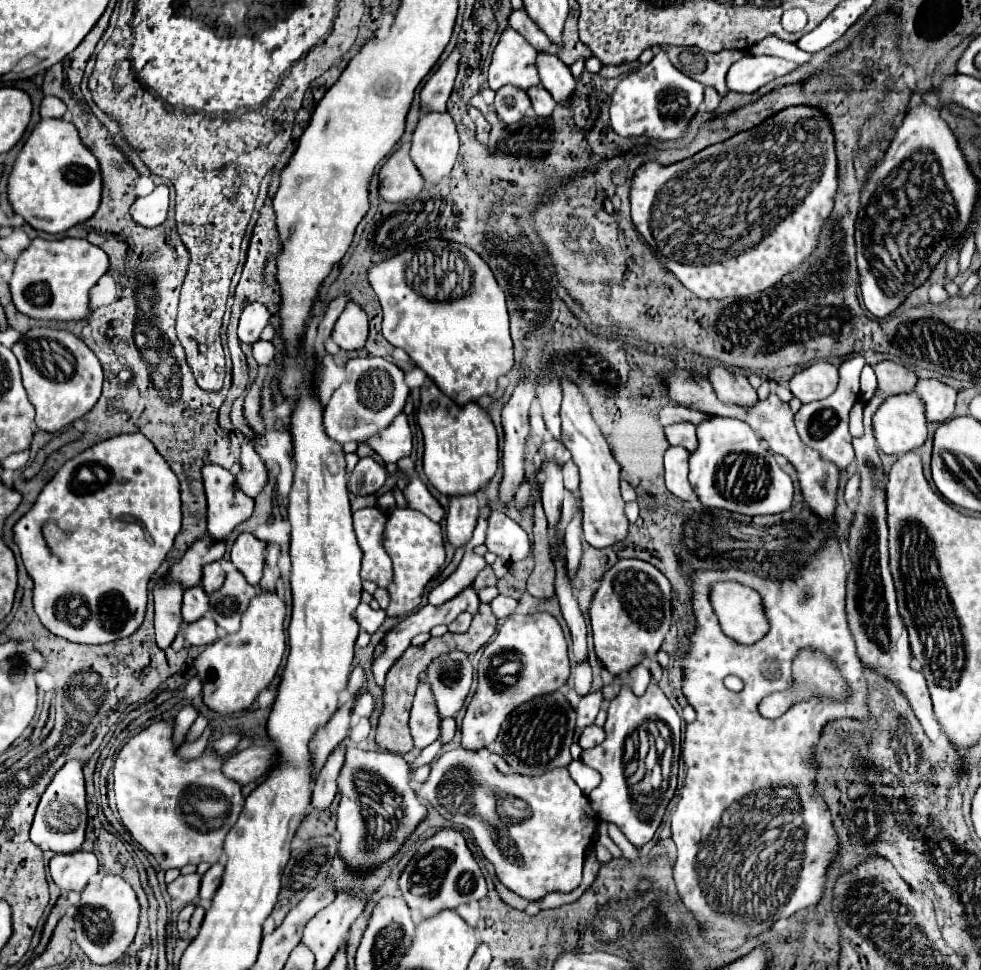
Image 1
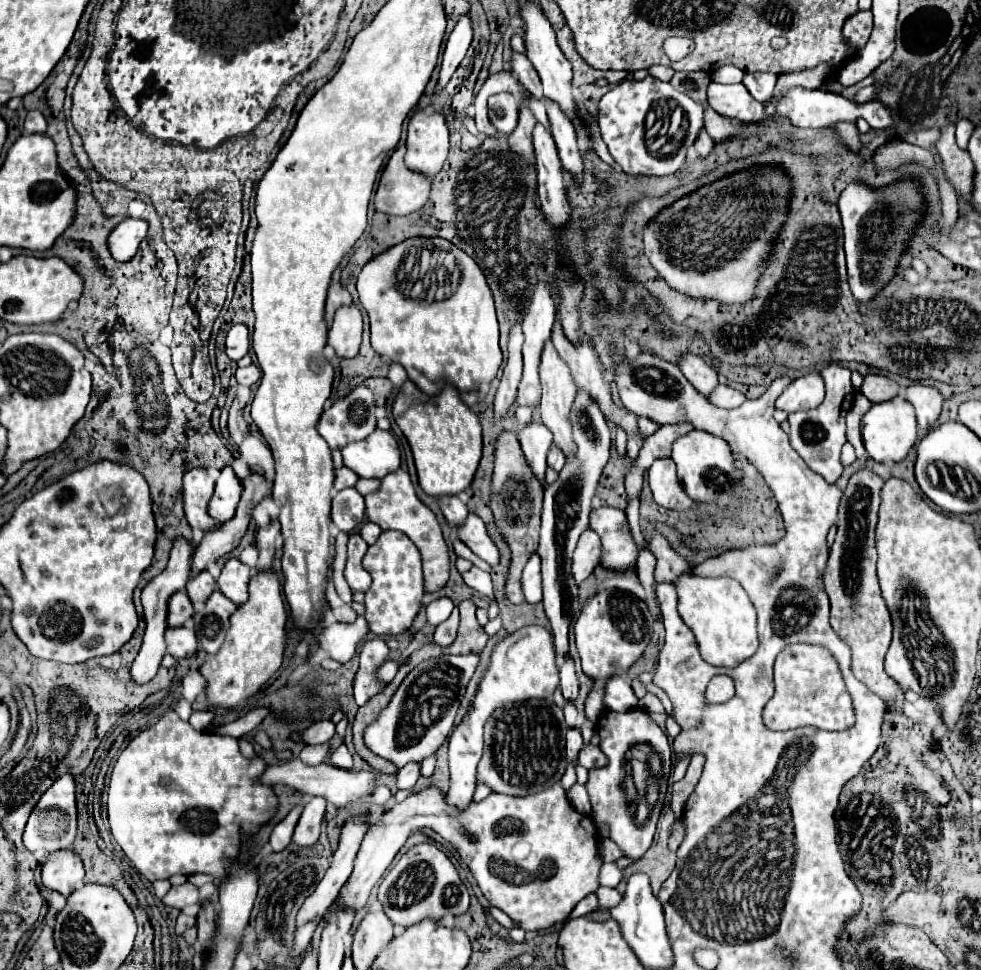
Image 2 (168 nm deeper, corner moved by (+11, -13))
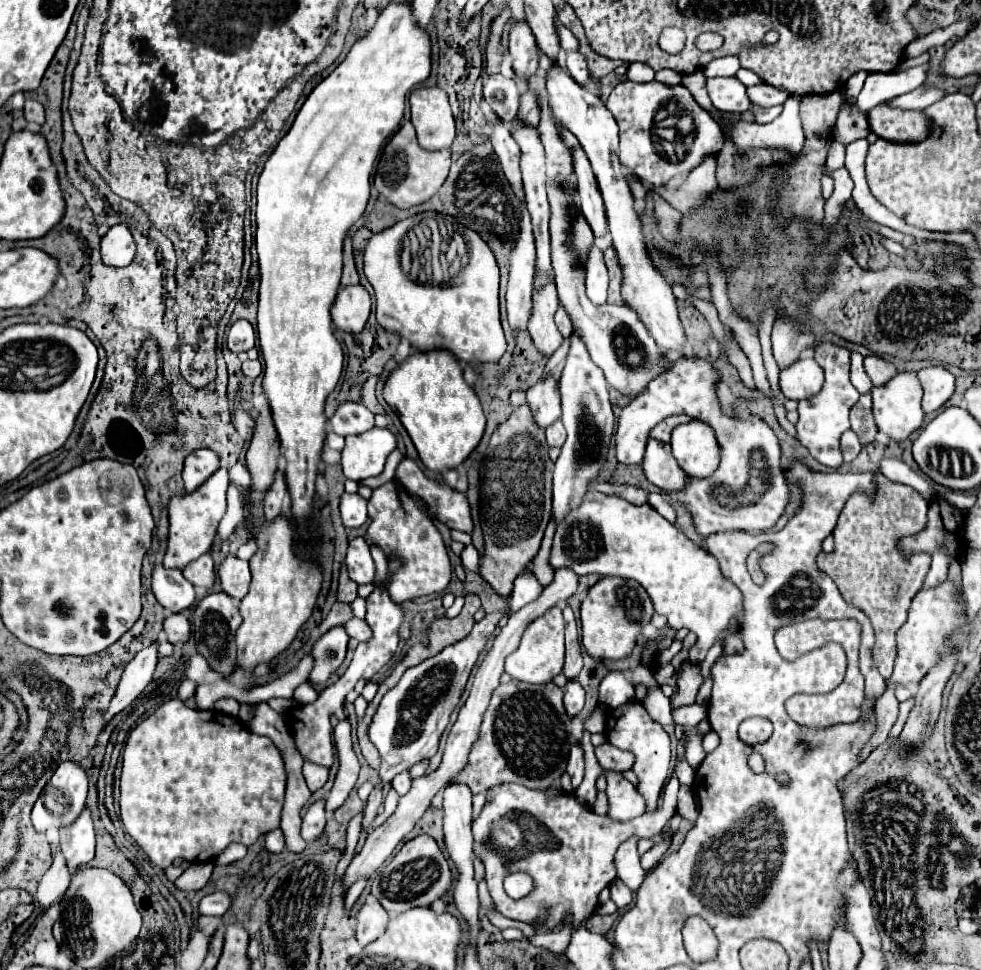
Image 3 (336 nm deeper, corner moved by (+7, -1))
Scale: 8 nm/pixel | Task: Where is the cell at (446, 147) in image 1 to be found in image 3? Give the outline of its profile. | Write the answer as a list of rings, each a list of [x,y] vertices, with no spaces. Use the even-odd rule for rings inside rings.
[[[416,88],[410,92],[412,124],[424,150],[448,148],[454,140],[454,116],[444,90]]]

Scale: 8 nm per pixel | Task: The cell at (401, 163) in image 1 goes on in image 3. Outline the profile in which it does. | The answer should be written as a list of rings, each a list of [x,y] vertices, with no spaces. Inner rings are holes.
[[[406,122],[386,144],[380,164],[376,168],[374,176],[374,186],[376,190],[394,206],[398,208],[412,208],[418,204],[428,202],[444,184],[450,168],[450,150],[438,150],[438,152],[428,152],[418,146],[414,126]]]

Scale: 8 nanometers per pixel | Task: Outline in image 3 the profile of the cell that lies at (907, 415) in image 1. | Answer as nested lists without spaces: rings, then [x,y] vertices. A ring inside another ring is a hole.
[[[914,372],[896,374],[890,382],[886,382],[886,386],[872,388],[872,412],[874,412],[878,432],[896,442],[906,440],[924,422],[924,412],[922,412],[920,400],[922,400],[922,386]]]

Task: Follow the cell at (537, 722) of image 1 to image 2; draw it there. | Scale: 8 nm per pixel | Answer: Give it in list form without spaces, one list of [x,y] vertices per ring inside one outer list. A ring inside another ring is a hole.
[[[526,700],[526,702],[508,702],[494,710],[484,726],[484,754],[478,764],[478,784],[486,784],[492,792],[508,796],[528,796],[542,792],[560,782],[568,762],[566,762],[566,732],[562,708],[552,700]]]

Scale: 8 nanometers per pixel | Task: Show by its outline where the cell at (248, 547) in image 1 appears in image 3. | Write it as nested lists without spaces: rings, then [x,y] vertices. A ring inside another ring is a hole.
[[[228,556],[218,568],[218,576],[222,582],[222,590],[232,598],[242,600],[248,594],[250,570],[246,560],[240,560],[238,556]]]

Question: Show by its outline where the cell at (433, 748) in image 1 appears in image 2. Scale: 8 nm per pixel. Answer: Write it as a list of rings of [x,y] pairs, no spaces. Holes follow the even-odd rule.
[[[375,787],[372,793],[372,802],[374,804],[383,805],[392,799],[392,794],[387,787]]]

